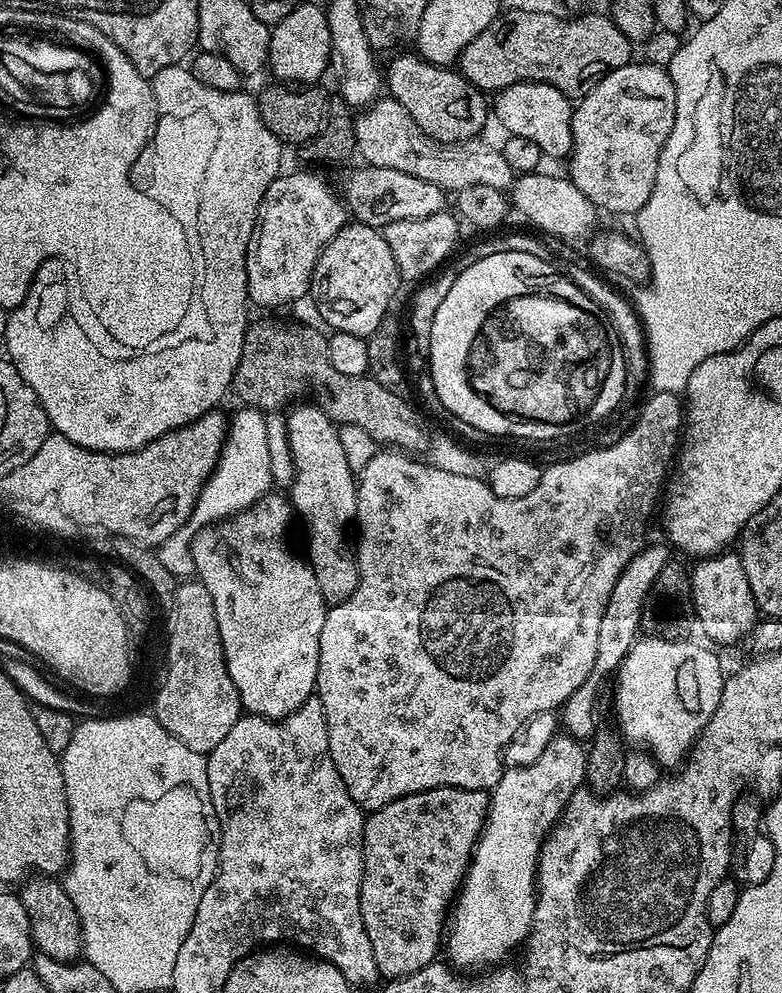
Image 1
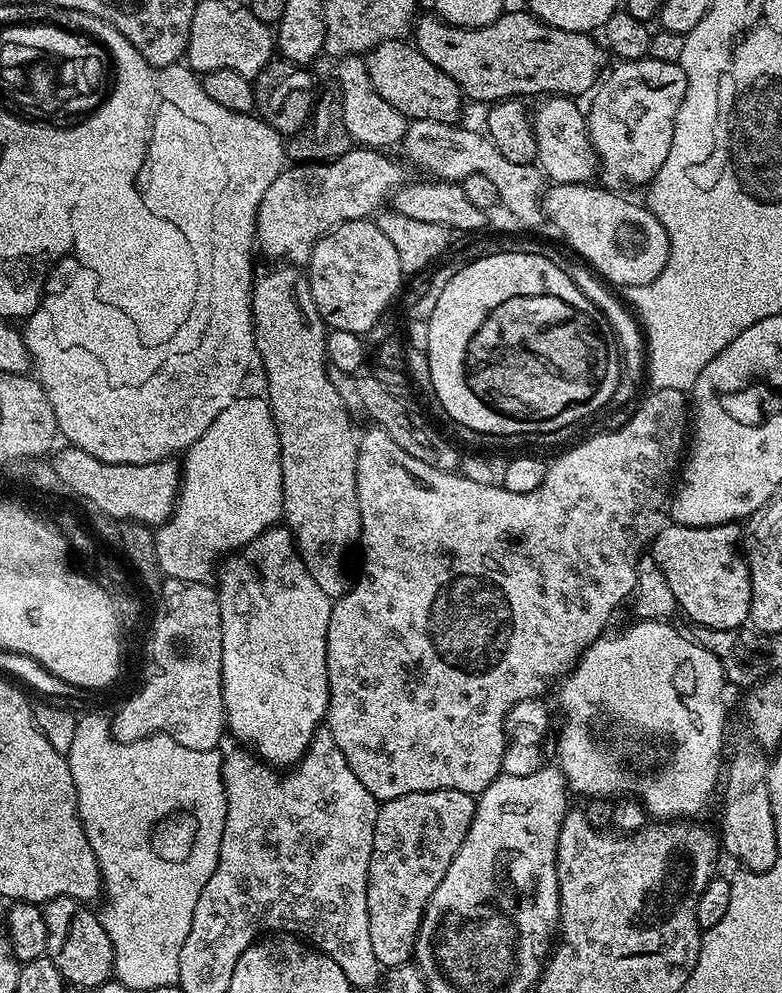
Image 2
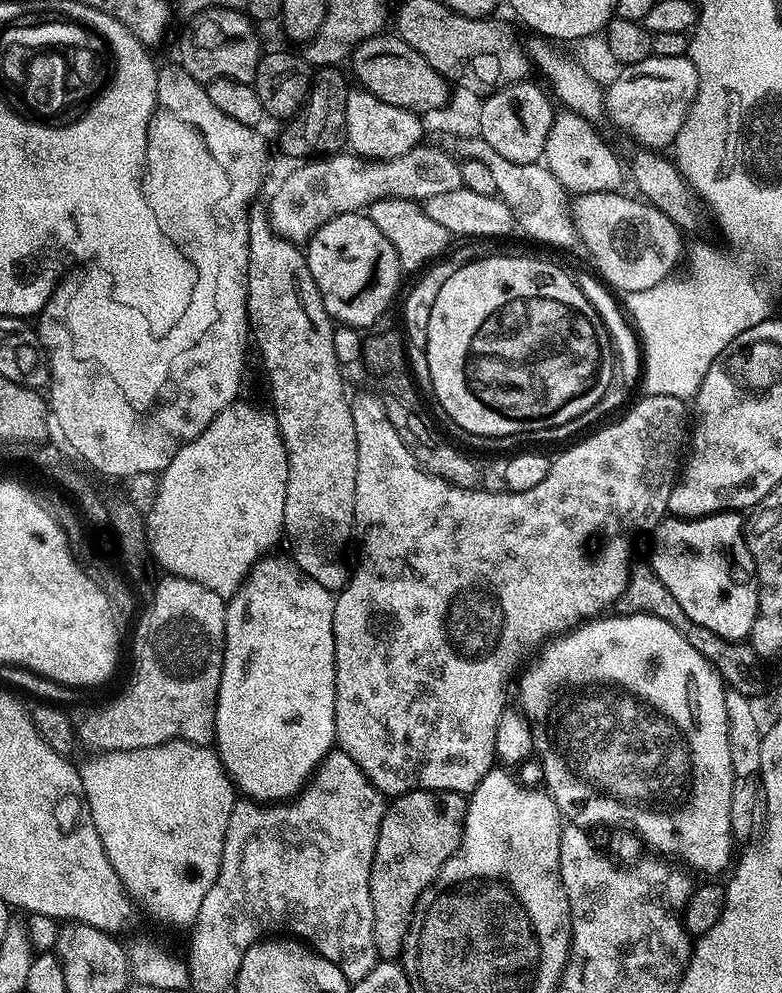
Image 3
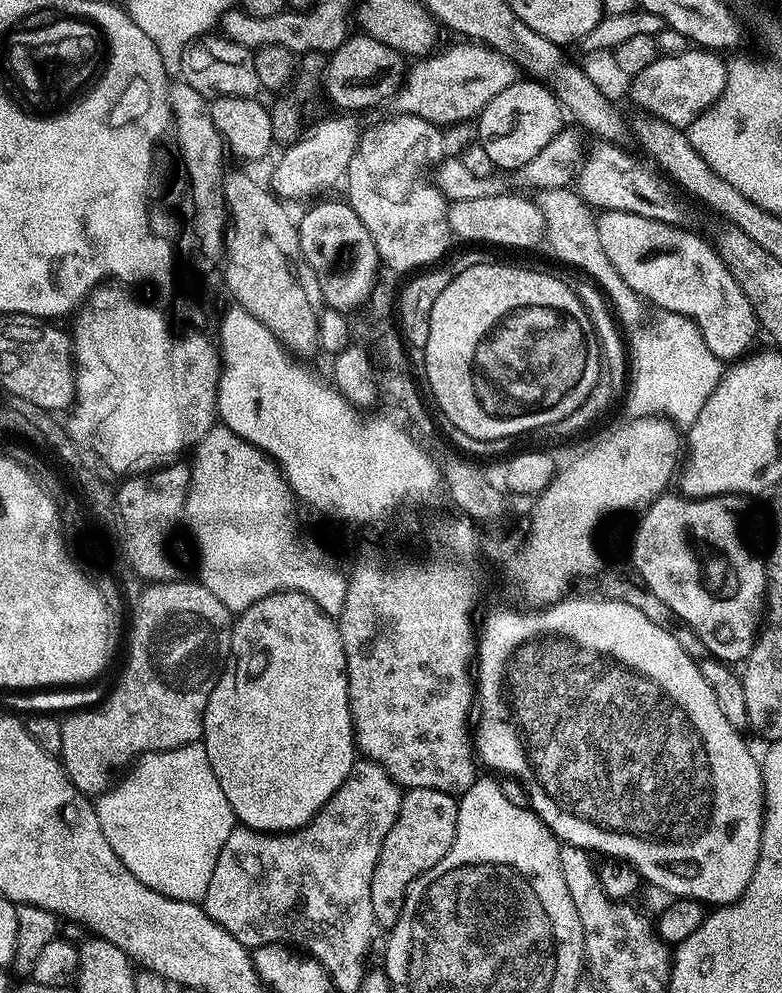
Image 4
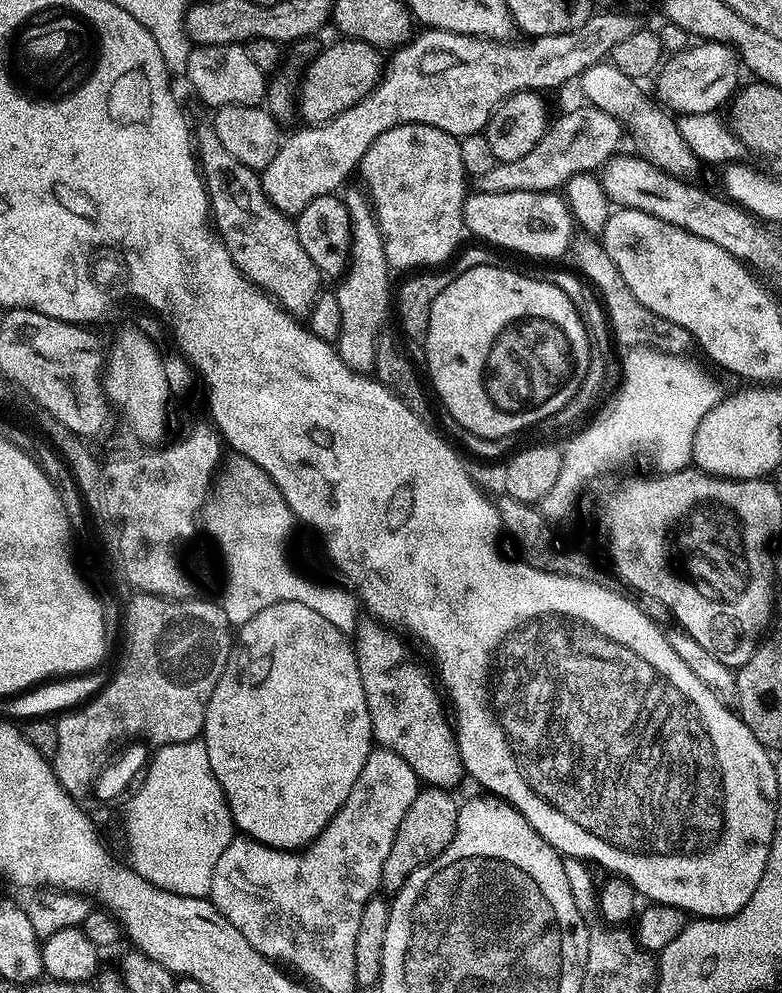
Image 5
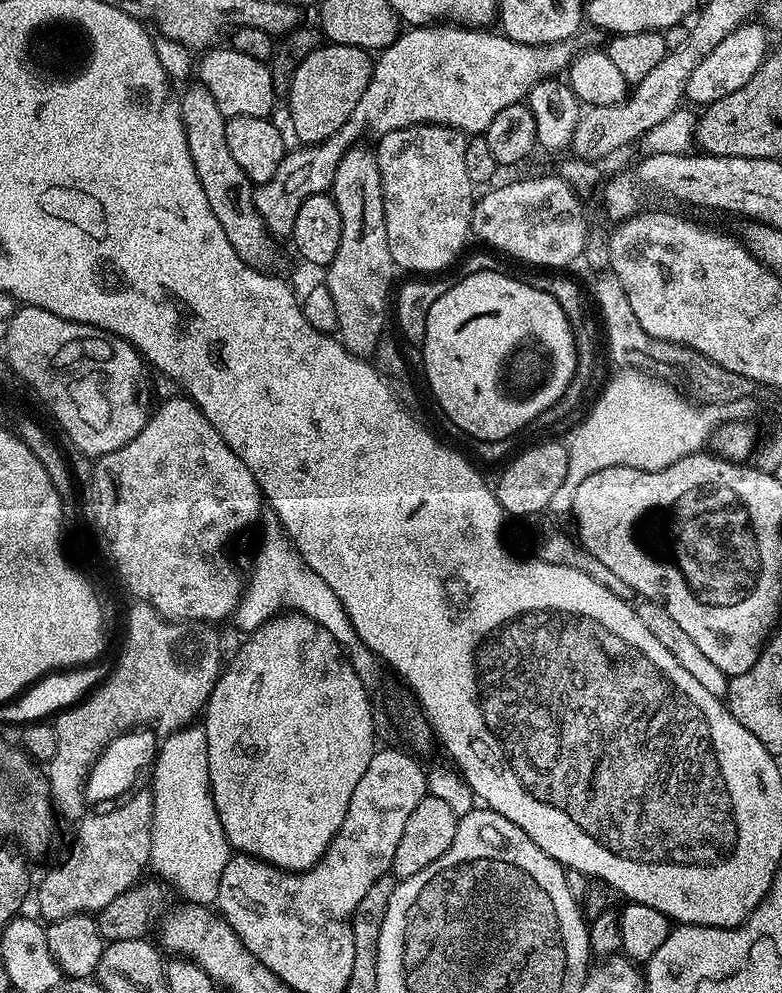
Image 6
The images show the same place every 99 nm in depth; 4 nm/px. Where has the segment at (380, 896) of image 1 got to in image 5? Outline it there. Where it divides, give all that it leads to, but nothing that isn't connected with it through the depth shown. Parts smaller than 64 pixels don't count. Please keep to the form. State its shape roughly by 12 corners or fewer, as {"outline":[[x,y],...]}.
{"outline":[[425,787],[410,802],[382,866],[395,894],[456,833],[451,791]]}

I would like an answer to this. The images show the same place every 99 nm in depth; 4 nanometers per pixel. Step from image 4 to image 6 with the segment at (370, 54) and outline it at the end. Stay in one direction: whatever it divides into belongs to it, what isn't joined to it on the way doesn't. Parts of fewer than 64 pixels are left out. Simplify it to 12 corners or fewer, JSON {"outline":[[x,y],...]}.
{"outline":[[331,42],[298,65],[290,129],[320,144],[372,81],[365,49]]}

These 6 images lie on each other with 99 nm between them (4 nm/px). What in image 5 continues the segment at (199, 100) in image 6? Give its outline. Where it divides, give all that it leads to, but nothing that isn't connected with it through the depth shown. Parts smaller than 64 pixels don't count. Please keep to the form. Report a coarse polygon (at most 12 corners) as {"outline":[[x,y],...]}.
{"outline":[[198,136],[210,216],[233,266],[288,316],[321,274],[257,169]]}

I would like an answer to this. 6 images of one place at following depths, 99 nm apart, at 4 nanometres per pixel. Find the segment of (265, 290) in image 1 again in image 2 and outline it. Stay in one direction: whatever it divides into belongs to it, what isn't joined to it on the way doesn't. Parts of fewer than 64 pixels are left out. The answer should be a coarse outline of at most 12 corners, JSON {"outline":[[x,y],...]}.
{"outline":[[354,146],[285,167],[256,244],[304,266],[326,233],[371,217],[405,165]]}

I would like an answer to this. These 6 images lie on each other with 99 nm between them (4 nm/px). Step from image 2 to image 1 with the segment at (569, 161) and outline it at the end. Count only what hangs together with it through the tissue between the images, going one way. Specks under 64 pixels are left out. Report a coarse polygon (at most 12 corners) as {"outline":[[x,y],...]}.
{"outline":[[520,80],[494,96],[505,133],[571,153],[573,101]]}

